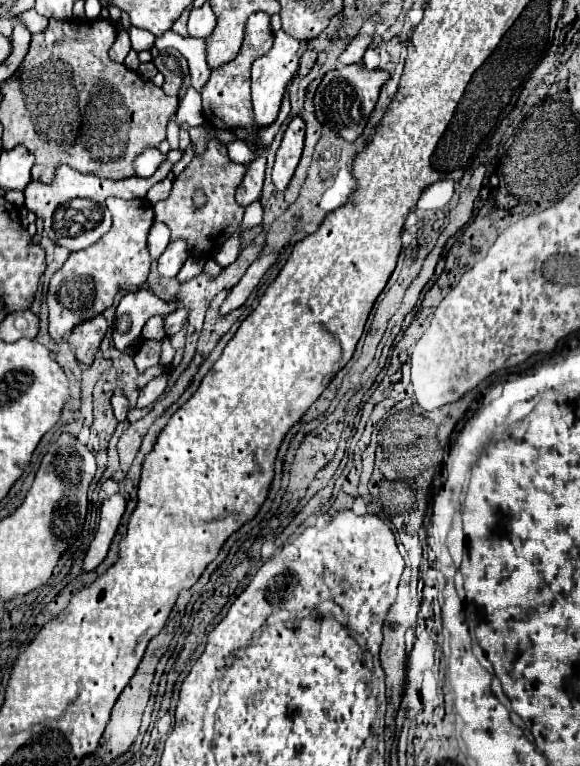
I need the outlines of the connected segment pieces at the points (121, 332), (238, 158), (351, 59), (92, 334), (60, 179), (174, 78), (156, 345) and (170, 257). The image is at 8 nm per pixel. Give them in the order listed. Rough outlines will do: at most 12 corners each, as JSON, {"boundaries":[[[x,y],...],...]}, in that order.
{"boundaries":[[[149,289],[127,293],[115,311],[113,343],[119,351],[141,335],[153,315],[175,305]],[[239,139],[227,143],[231,161],[249,163],[255,153]],[[365,21],[339,55],[339,65],[361,63],[373,41],[375,21]],[[103,315],[73,327],[75,357],[93,363],[105,331]],[[181,159],[153,177],[123,181],[59,167],[25,189],[25,207],[51,241],[79,251],[111,227],[109,195],[141,199]],[[174,49],[153,59],[165,75],[163,91],[177,97],[187,59]],[[145,341],[133,357],[137,371],[159,365],[161,341]],[[175,239],[159,257],[159,275],[175,277],[189,251]]]}

